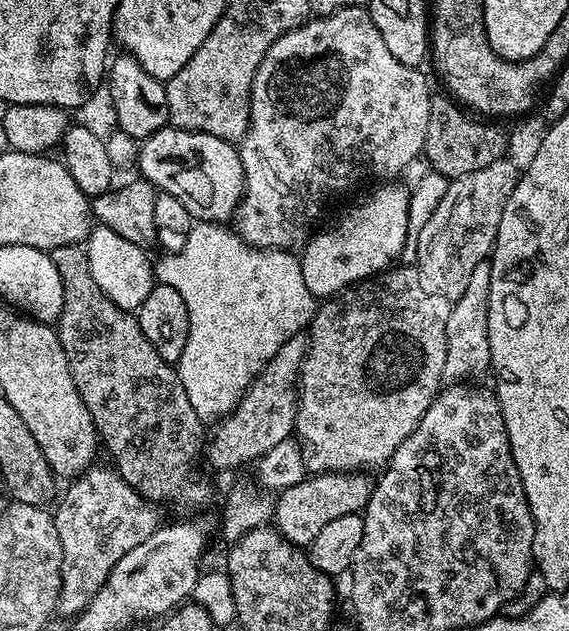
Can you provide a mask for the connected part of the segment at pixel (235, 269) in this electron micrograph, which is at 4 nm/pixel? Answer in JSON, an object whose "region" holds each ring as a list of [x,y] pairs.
{"region":[[[200,221],[192,224],[187,232],[185,247],[181,247],[176,253],[163,255],[163,258],[159,262],[156,260],[153,266],[154,280],[158,284],[176,289],[181,294],[181,299],[185,299],[185,307],[189,307],[189,339],[185,339],[185,351],[181,351],[177,372],[185,387],[185,395],[189,395],[189,403],[193,403],[193,411],[197,411],[197,415],[205,423],[218,422],[235,410],[244,393],[250,389],[251,382],[267,366],[269,359],[277,355],[277,351],[289,338],[300,336],[310,326],[317,308],[317,299],[311,294],[309,287],[305,287],[305,275],[301,275],[301,260],[294,252],[286,249],[256,249],[254,245],[248,245],[234,228],[223,223]]]}

